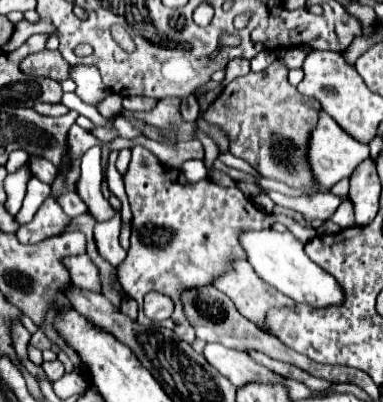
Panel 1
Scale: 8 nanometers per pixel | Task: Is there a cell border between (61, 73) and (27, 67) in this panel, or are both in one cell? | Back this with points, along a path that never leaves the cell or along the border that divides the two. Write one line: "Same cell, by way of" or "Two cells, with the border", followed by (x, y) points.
Same cell, by way of (61, 67), (36, 65)

